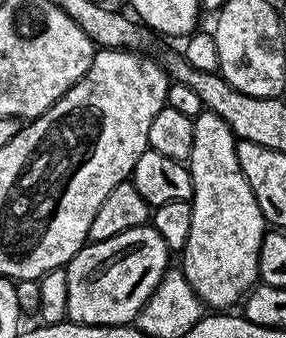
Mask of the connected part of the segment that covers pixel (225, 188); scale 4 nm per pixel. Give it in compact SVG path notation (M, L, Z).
M202 111L194 117L193 154L189 161L193 178L190 198L193 223L181 259L183 277L211 310L231 310L246 297L259 280L259 255L265 221L245 174L237 162L237 137L215 112Z

